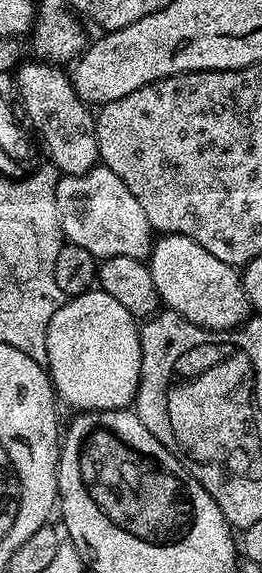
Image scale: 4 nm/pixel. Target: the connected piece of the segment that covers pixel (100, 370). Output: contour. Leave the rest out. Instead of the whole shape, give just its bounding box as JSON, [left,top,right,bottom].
[47,290,142,412]

